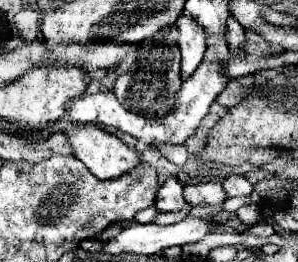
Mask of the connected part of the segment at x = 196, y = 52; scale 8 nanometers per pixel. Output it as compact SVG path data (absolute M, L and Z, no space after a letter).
M187 16L177 18L179 48L181 48L181 78L187 80L203 60L205 54L205 32L201 32Z

